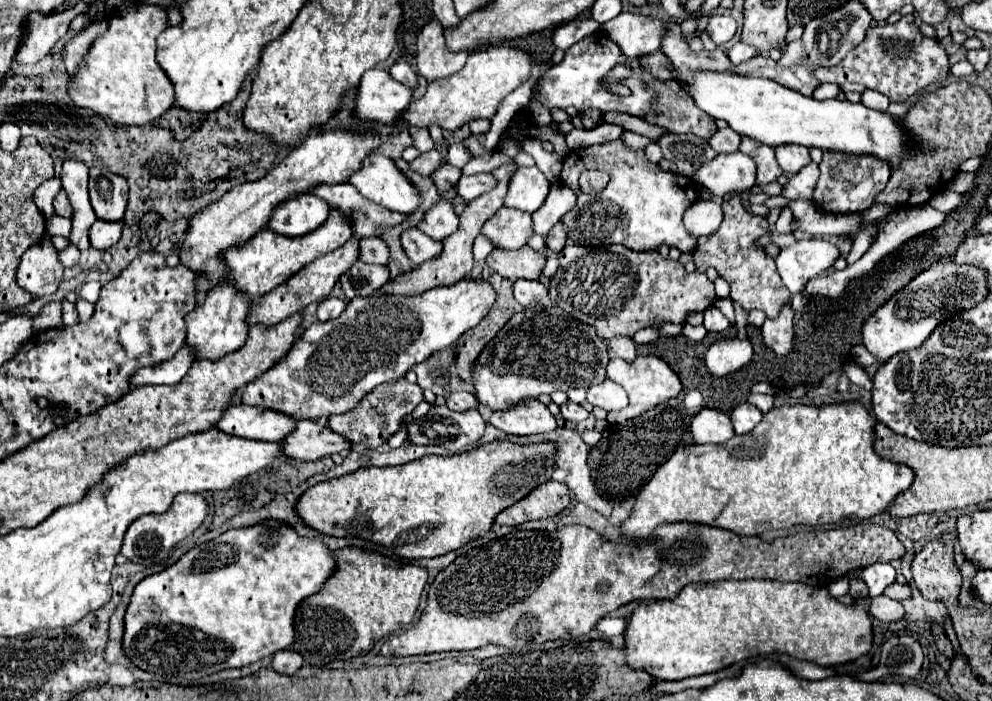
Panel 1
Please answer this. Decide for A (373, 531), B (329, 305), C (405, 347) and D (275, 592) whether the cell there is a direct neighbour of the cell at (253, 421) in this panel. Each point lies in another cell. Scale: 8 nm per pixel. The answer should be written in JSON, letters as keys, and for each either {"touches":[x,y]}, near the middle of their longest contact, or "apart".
{"A":"apart","B":"apart","C":{"touches":[269,409]},"D":"apart"}

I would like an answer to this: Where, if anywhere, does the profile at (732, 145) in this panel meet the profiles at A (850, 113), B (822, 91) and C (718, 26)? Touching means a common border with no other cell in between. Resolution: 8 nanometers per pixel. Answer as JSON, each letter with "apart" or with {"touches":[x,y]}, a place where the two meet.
{"A":{"touches":[735,131]},"B":"apart","C":"apart"}

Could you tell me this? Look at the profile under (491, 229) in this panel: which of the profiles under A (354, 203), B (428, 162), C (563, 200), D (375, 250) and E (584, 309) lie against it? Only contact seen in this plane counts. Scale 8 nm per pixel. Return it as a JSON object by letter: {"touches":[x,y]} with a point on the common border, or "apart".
{"A":"apart","B":"apart","C":{"touches":[531,223]},"D":"apart","E":"apart"}

